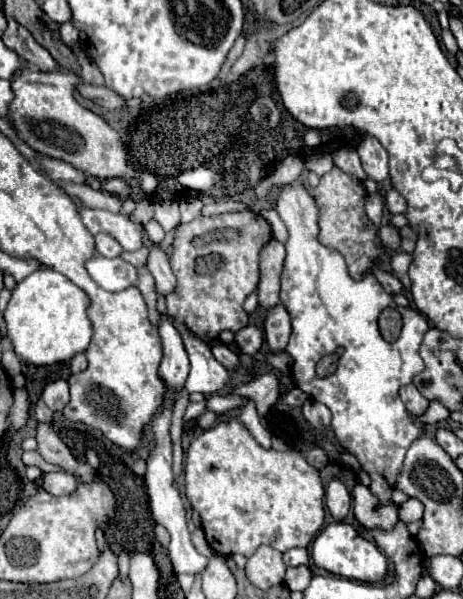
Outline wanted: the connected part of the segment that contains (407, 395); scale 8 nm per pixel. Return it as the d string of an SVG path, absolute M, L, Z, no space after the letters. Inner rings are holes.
M413 384L403 386L399 394L401 394L401 400L403 400L405 408L407 408L411 414L415 414L415 416L421 416L421 414L427 410L427 406L429 406L429 400L423 398L421 392L419 392Z

